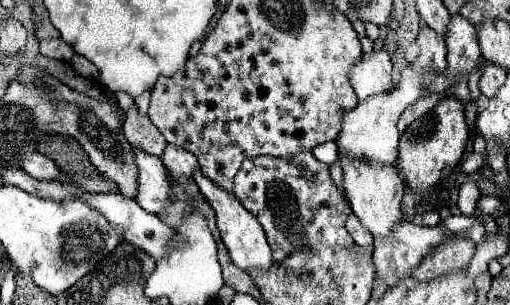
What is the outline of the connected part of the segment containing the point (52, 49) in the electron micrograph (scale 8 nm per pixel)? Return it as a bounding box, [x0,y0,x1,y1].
[40,39,74,61]

